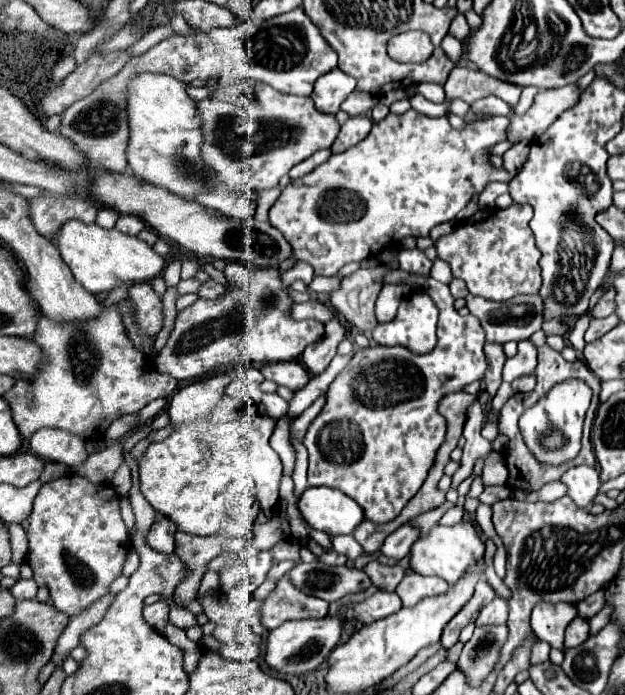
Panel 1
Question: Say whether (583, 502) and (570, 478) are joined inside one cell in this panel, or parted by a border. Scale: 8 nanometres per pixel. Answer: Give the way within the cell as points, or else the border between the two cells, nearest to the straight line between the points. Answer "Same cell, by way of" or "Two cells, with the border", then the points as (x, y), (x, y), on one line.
Same cell, by way of (575, 490)

